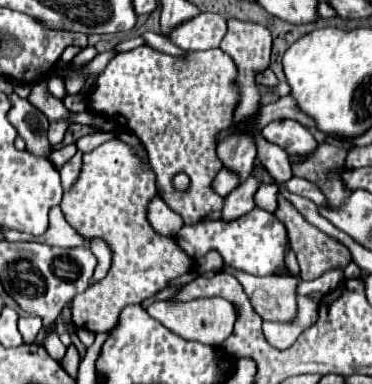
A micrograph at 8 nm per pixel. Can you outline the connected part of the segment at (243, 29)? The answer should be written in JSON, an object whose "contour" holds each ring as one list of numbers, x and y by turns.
{"contour":[[234,18,228,20,228,32,226,32,220,48,228,56,232,56,232,60,236,62,236,66,238,66,238,84,240,84,240,92,242,92,240,104,238,104,238,108,234,112,234,124,248,120,260,106,258,104,260,92,258,92,258,88,254,84,254,74,268,68,268,64,270,64,270,46,272,46,272,36,270,36,268,28,264,28,262,24,242,22,242,20,234,20]]}

